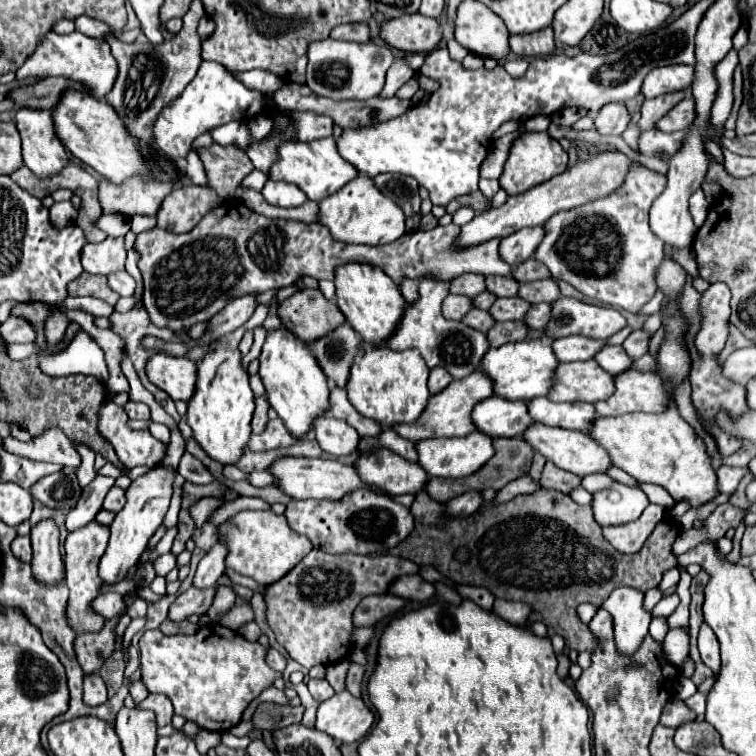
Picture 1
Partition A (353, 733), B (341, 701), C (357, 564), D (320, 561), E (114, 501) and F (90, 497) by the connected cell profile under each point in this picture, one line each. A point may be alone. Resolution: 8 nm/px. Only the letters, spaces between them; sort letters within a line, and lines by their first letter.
A B
C D
E
F

